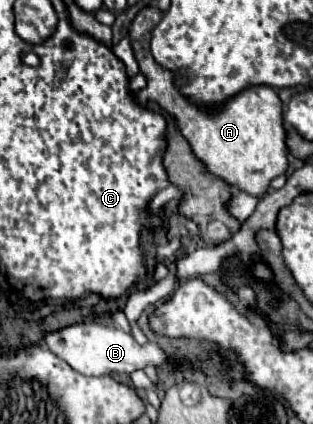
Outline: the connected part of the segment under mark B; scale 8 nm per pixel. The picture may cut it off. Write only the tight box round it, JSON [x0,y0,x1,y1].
[45,322,171,376]

